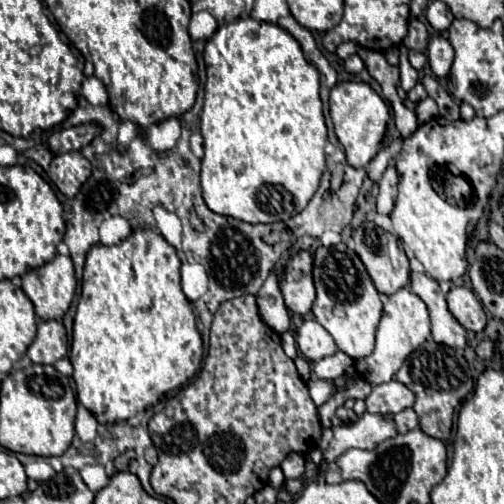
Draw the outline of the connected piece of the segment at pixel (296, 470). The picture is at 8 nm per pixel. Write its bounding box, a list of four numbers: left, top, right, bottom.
[280,453,304,479]

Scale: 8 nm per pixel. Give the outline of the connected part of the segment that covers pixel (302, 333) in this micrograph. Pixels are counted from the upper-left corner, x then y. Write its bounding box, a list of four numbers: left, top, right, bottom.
[296,319,336,363]

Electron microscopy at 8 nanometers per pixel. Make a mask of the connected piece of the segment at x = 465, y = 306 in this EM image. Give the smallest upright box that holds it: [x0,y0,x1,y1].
[446,287,486,333]

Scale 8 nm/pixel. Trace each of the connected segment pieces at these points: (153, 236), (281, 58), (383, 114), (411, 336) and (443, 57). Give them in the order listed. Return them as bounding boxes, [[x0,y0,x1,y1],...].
[[70,227,204,423],[200,17,328,223],[330,81,390,167],[354,289,430,385],[428,37,454,79]]

